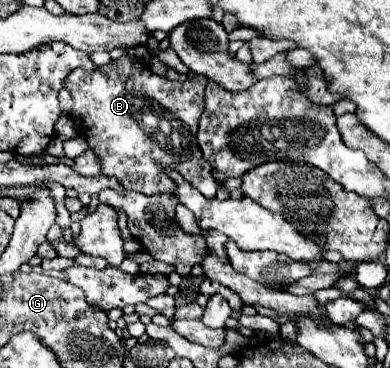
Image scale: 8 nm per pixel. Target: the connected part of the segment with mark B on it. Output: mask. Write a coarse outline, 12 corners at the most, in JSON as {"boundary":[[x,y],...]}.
{"boundary":[[124,55],[72,71],[72,121],[104,175],[202,195],[218,181],[196,143],[206,83]]}

